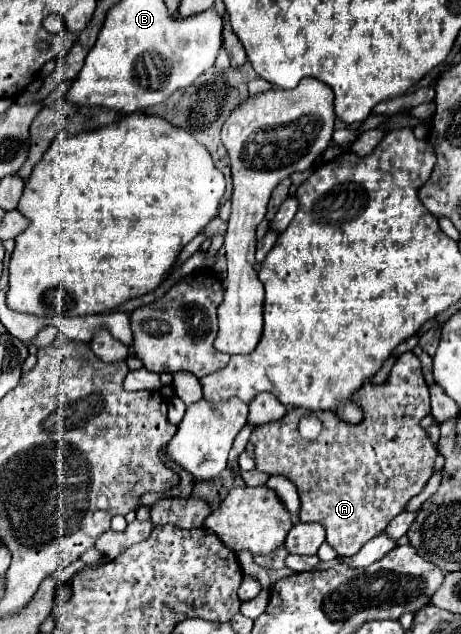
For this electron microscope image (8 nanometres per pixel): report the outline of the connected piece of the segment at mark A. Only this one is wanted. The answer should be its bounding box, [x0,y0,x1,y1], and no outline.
[251,353,439,555]

